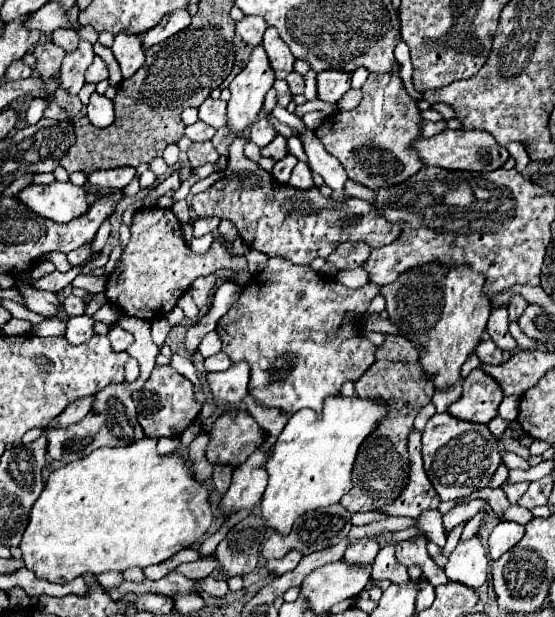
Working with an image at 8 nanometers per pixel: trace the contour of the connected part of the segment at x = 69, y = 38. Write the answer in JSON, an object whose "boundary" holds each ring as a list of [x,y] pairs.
{"boundary":[[[58,28],[52,32],[52,42],[62,46],[66,52],[74,52],[78,48],[78,34],[74,28]]]}

